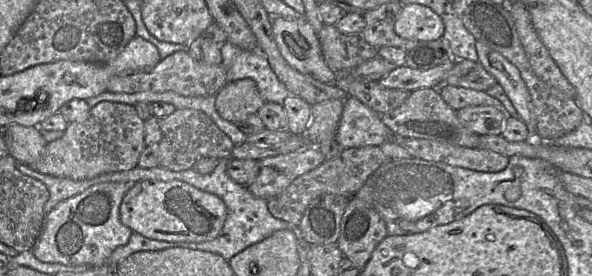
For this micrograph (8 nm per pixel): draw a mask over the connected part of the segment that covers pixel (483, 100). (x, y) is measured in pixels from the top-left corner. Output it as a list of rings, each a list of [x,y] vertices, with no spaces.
[[[449,84],[441,85],[438,90],[442,99],[455,111],[467,106],[489,105],[505,112],[503,104],[487,94],[486,91],[456,87]]]

